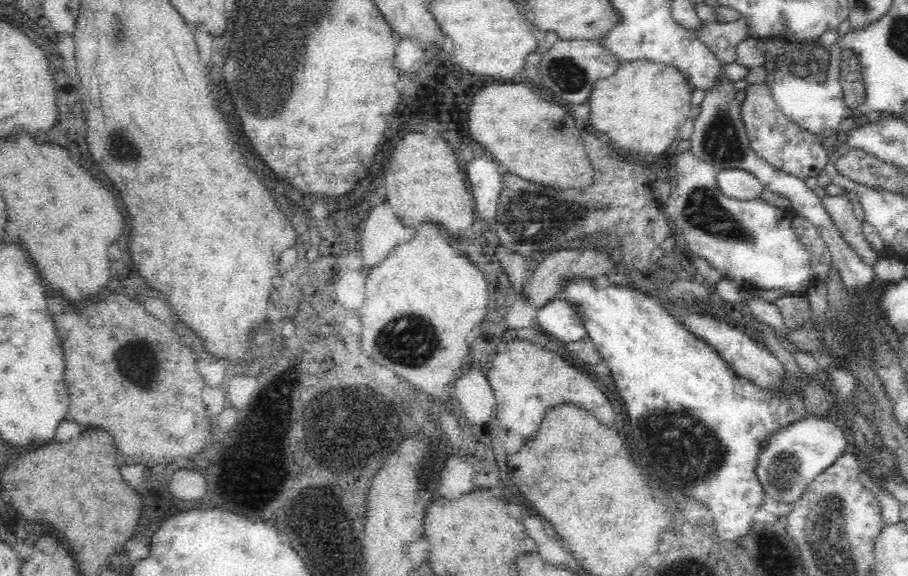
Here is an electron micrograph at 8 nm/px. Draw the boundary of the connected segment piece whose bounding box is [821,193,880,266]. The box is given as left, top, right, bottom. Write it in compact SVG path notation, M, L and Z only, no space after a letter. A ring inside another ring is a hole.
M846 193L836 194L836 196L826 194L821 201L846 245L866 266L874 266L880 260L880 256L865 240L862 225L856 219Z

